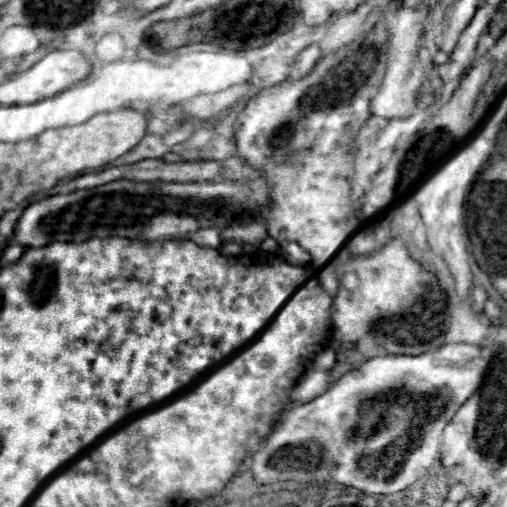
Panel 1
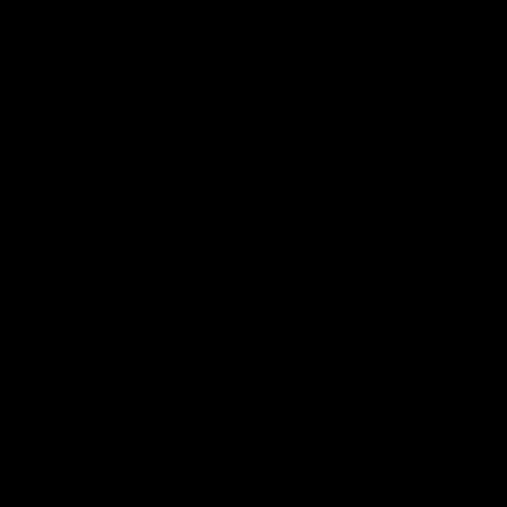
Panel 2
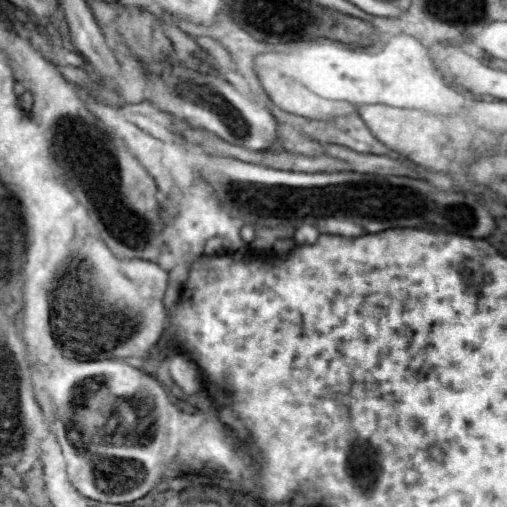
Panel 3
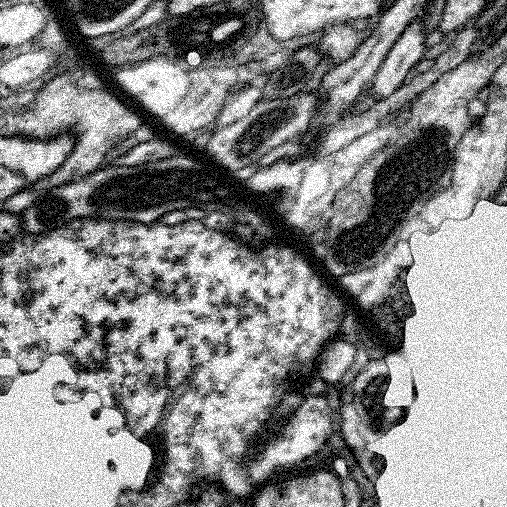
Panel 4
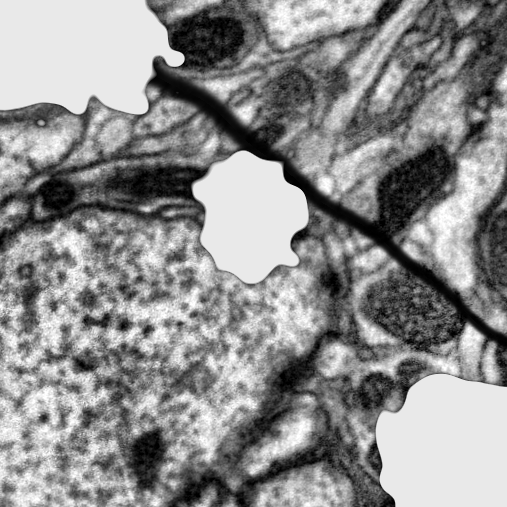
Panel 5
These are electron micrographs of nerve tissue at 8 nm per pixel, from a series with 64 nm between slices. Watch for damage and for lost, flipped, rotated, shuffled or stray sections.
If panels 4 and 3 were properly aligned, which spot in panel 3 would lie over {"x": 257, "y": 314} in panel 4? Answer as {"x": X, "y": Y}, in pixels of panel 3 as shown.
{"x": 267, "y": 329}

